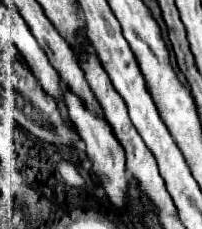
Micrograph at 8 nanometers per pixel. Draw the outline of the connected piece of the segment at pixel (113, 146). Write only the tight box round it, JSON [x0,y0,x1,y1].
[59,77,129,207]

